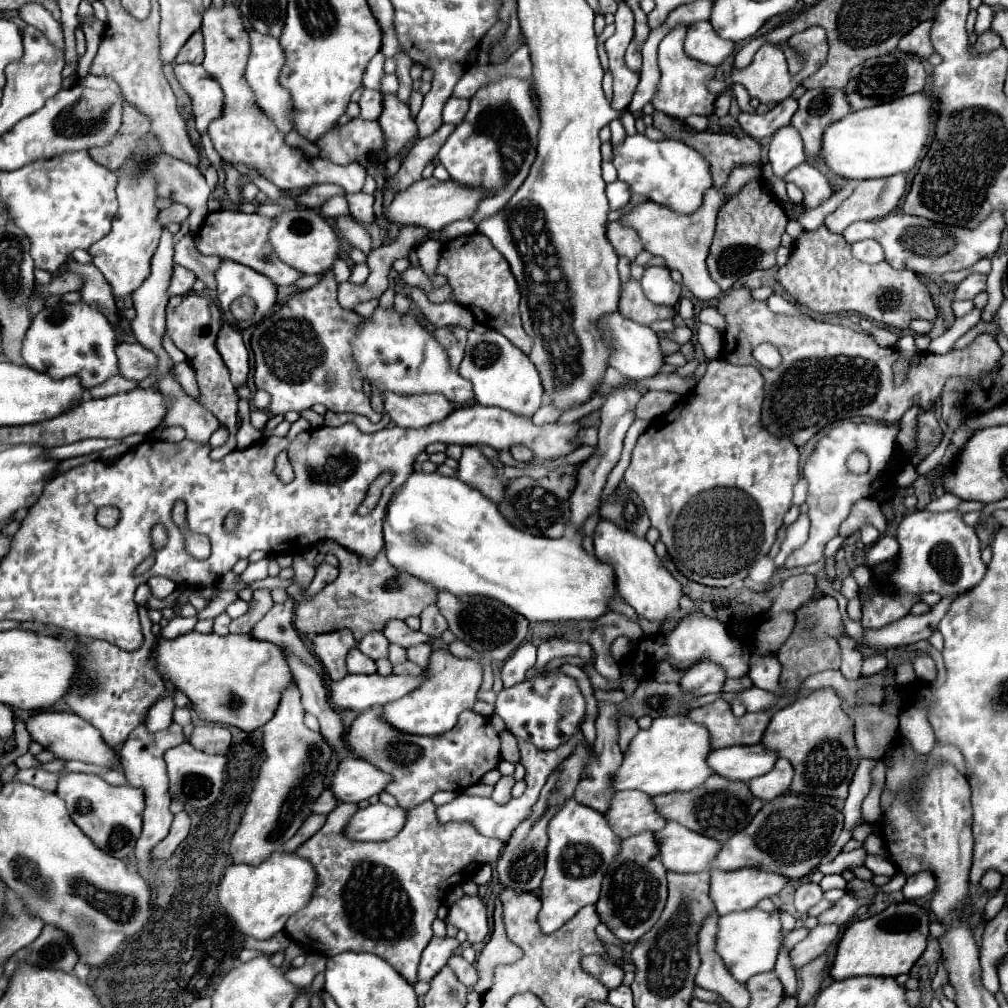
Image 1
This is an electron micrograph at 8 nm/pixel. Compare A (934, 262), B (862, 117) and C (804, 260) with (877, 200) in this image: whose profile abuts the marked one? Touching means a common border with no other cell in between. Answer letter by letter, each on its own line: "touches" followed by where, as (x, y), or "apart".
A: touches (861, 221)
B: touches (882, 177)
C: touches (831, 230)

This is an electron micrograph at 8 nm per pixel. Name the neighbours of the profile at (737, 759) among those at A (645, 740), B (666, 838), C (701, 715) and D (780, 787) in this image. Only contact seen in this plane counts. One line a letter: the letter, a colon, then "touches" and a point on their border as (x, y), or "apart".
A: touches (706, 762)
B: apart
C: touches (735, 745)
D: touches (763, 774)

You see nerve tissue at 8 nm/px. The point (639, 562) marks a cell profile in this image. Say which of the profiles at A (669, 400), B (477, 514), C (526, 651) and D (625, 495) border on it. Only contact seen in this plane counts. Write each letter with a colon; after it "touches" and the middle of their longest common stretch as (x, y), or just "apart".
A: apart
B: touches (613, 572)
C: apart
D: touches (622, 528)

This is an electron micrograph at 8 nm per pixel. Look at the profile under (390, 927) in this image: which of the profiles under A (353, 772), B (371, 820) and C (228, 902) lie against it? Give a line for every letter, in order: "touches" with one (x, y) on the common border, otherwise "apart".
A: touches (348, 802)
B: touches (372, 841)
C: touches (314, 888)

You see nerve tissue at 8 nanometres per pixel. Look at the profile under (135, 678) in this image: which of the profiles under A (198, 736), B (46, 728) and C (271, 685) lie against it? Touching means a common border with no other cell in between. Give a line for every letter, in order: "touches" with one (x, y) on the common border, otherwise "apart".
A: apart
B: touches (93, 726)
C: touches (155, 663)

